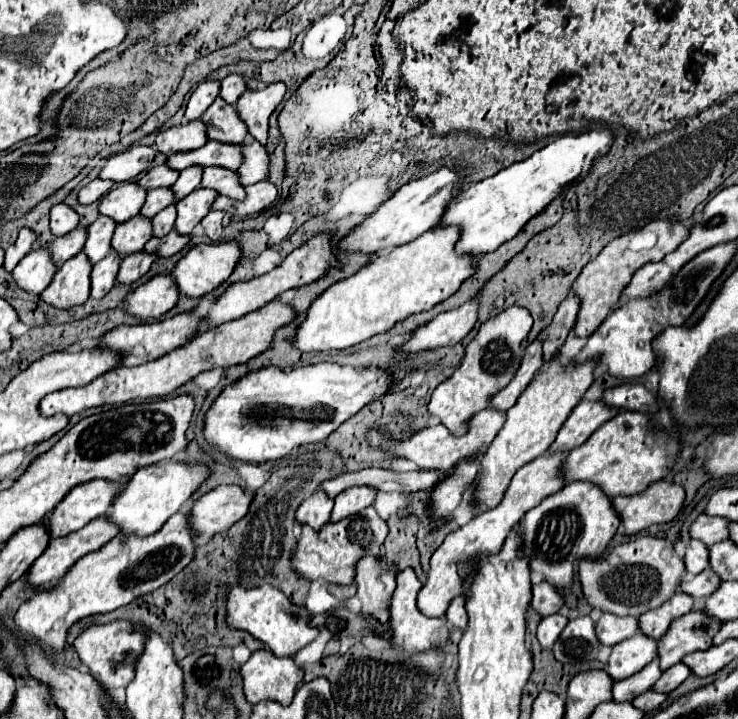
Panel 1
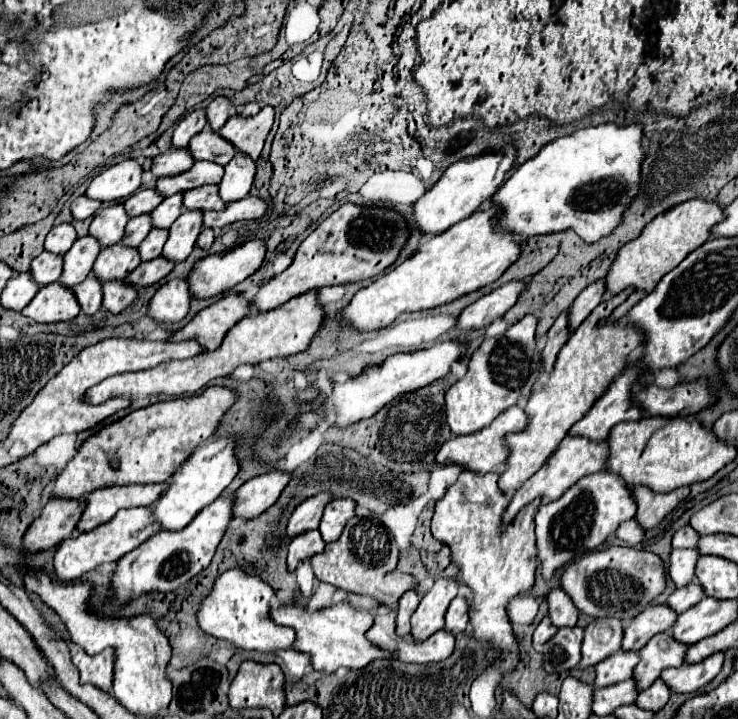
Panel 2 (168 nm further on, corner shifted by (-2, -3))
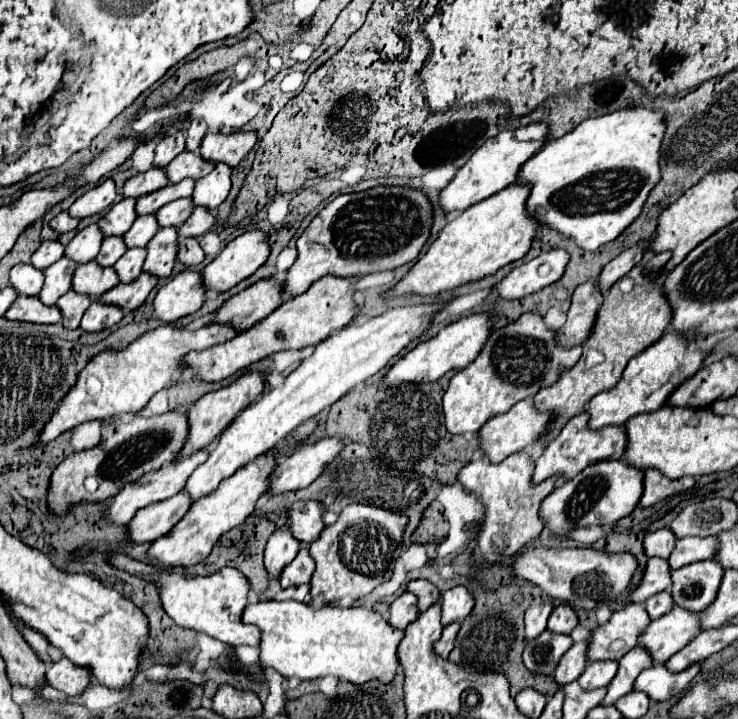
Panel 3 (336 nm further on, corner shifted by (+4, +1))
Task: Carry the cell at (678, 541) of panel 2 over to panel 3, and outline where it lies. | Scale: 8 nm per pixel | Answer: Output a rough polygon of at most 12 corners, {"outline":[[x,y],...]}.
{"outline":[[670,529],[644,537],[644,555],[668,559],[676,537]]}

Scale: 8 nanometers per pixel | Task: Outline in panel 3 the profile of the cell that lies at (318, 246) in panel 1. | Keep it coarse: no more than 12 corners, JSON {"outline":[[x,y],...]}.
{"outline":[[412,187],[338,195],[298,239],[284,291],[402,267],[432,229]]}

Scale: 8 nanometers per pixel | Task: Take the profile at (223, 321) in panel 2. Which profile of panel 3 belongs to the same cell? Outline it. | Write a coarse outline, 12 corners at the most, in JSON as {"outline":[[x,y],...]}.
{"outline":[[262,279],[228,299],[216,321],[244,331],[286,301],[282,283]]}

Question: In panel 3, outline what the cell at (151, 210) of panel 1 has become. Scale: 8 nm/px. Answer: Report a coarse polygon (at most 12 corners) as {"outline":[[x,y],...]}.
{"outline":[[108,237],[96,263],[112,267],[126,251],[122,237]]}

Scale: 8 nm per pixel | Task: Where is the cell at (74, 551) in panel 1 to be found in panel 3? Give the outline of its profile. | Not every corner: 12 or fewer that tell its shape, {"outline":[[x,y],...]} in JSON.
{"outline":[[178,493],[148,505],[128,523],[132,543],[166,535],[190,509]]}

